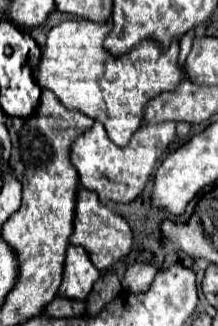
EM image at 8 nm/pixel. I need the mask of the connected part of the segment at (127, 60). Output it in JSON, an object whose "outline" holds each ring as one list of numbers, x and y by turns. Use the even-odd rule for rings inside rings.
{"outline":[[63,21,57,27,53,27,47,35,45,49,41,53,39,67,35,67,35,83,39,83,41,89,49,89,55,93,55,97,67,107,81,111,83,115,103,123,109,139,117,147,125,147,131,139,131,135,141,127,143,119,143,109,145,105,159,93,163,91,173,91,183,79,185,71,177,67,177,57,179,57,179,47,177,43,171,43,167,51,161,51,153,41,143,41,135,45,131,51,127,51,121,57,111,57,103,49,103,41,107,33,111,31,109,23,89,23,89,21]]}

